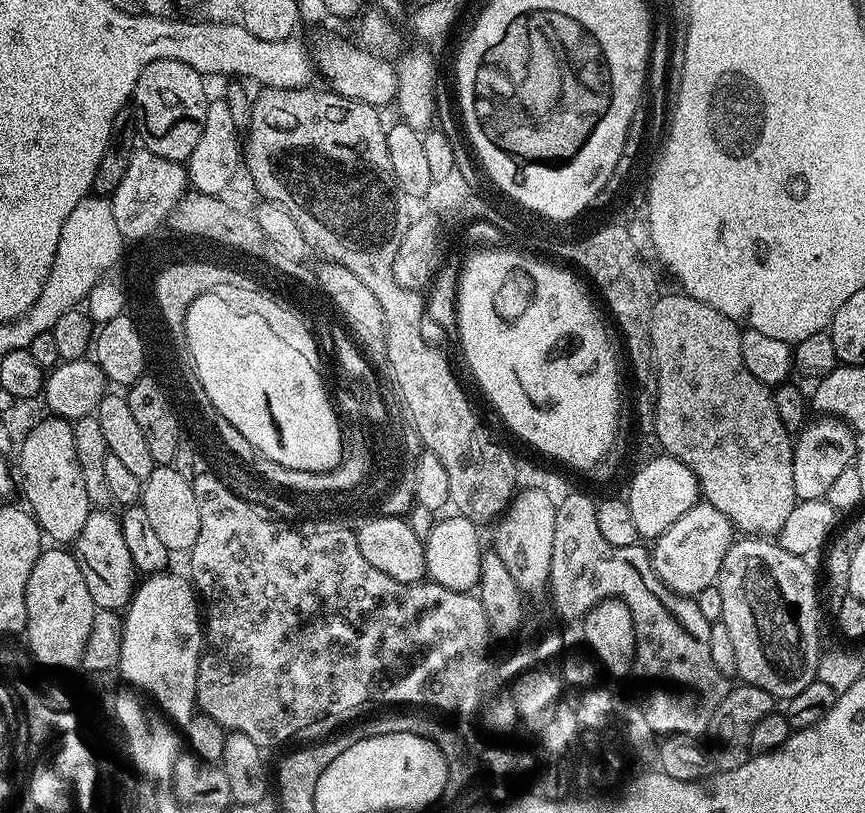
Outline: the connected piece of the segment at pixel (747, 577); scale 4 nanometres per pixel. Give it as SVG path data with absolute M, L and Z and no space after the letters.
M740 538L737 542L729 544L724 552L724 560L720 563L720 574L718 577L718 587L722 594L722 614L720 620L730 630L730 639L734 641L734 658L736 659L736 676L743 683L753 684L762 690L766 690L774 698L787 698L798 694L801 690L806 690L810 682L816 679L816 663L820 661L822 647L820 648L820 604L816 601L816 576L812 573L809 561L802 556L795 556L781 548L779 543L768 538Z

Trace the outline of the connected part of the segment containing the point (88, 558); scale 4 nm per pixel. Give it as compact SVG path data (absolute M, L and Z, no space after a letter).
M108 510L89 511L82 530L76 535L74 555L80 564L82 578L86 578L90 598L97 608L120 610L132 598L138 573L130 558L130 550L126 550L126 538L122 538L119 519L110 513Z

